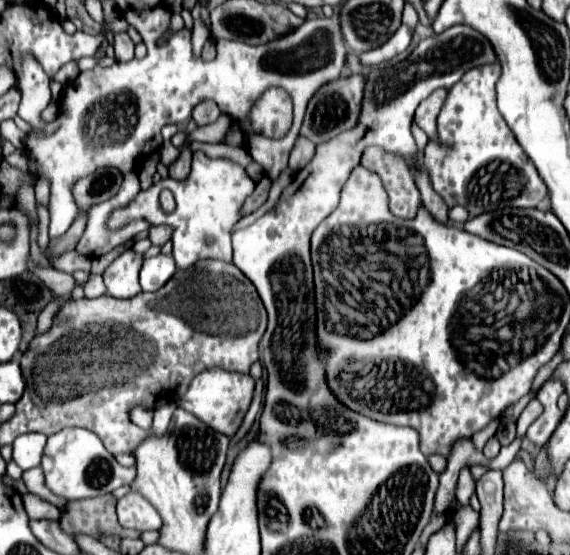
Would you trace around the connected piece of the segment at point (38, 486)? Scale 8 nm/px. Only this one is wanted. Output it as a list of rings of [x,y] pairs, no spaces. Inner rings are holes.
[[[40,466],[24,471],[22,475],[22,480],[24,481],[24,484],[26,484],[28,492],[32,492],[32,494],[36,494],[36,496],[48,500],[48,502],[52,502],[52,504],[58,506],[58,508],[64,506],[66,502],[64,502],[62,498],[54,496],[54,494],[44,486],[44,480],[42,480],[42,478],[44,478],[44,473]]]

